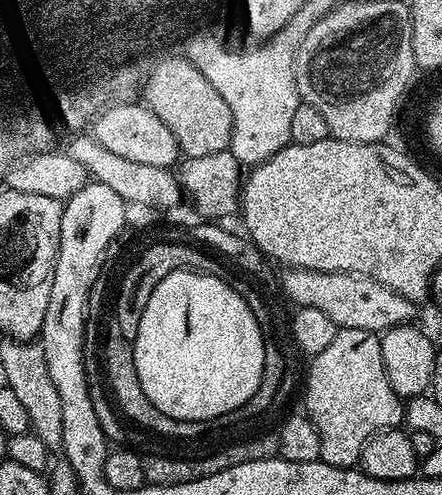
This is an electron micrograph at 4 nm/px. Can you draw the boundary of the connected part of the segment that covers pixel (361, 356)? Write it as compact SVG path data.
M338 328L331 344L318 353L312 354L309 374L305 377L304 412L311 419L315 431L319 431L319 455L321 461L340 469L354 468L361 460L363 447L369 438L384 429L398 428L405 419L402 398L391 387L387 371L383 367L383 351L380 336L371 331L355 331Z

